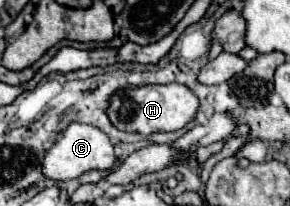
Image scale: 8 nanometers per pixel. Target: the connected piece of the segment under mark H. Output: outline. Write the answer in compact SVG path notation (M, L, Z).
M168 83L168 85L144 85L138 89L124 89L118 91L110 99L108 117L120 131L132 131L150 135L154 131L178 131L186 123L190 123L200 109L198 97L180 83Z

